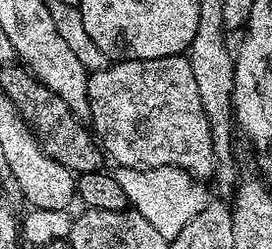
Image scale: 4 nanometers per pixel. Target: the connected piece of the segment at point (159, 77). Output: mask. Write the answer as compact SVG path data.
M187 56L146 59L145 61L117 61L105 69L95 70L88 78L90 129L100 142L105 154L117 162L117 166L134 169L178 167L197 179L213 176L215 167L214 147L211 145L211 127L202 109Z

